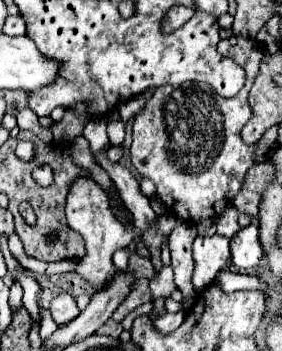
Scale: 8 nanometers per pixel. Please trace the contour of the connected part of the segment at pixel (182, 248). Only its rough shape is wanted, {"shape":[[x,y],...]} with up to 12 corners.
{"shape":[[183,223],[169,235],[175,285],[187,299],[193,293],[195,223]]}

